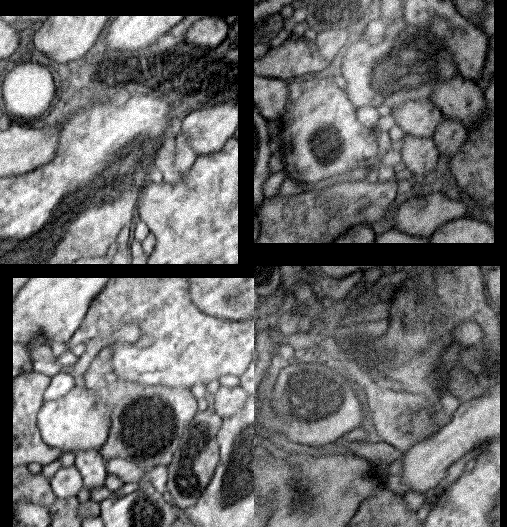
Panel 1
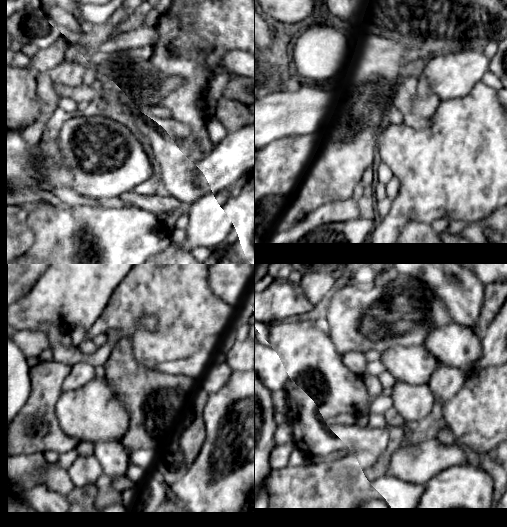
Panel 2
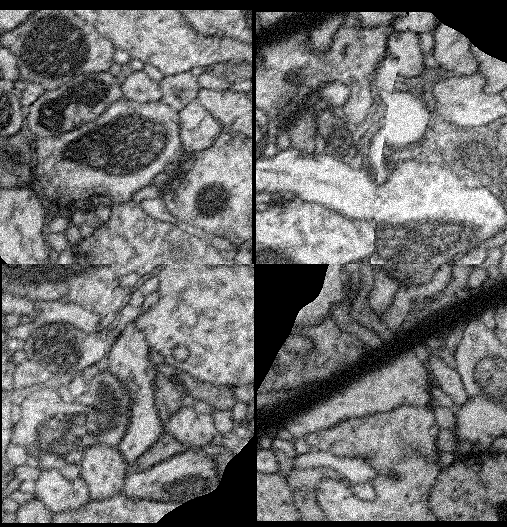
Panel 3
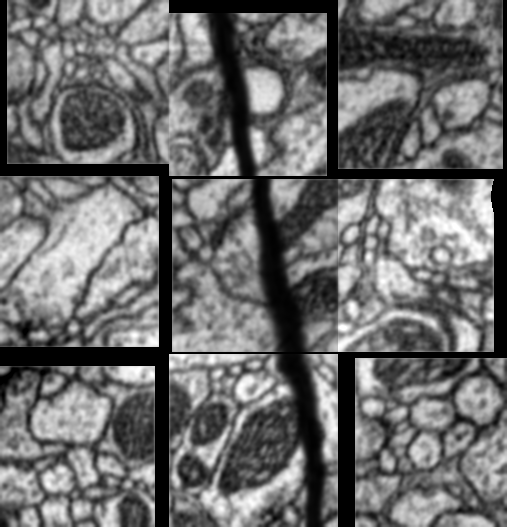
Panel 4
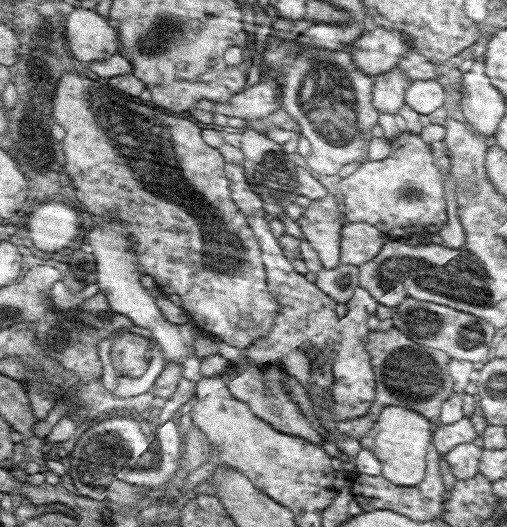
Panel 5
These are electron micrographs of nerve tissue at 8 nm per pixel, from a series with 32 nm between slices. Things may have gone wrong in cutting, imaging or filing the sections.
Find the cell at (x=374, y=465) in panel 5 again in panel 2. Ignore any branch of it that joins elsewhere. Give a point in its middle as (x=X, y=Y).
(x=82, y=374)

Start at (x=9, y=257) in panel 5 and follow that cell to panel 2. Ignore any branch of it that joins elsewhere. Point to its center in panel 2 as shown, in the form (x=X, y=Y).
(x=287, y=2)

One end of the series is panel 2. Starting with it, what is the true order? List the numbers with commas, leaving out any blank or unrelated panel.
2, 1, 3, 4, 5

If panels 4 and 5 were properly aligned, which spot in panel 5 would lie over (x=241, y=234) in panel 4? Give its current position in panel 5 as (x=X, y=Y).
(x=209, y=315)

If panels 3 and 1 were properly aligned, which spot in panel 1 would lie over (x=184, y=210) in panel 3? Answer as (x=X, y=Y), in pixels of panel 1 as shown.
(x=311, y=171)

